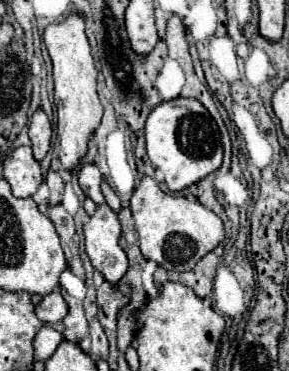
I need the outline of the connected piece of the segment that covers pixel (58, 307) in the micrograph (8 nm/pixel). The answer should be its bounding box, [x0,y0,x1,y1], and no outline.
[35,291,67,325]

